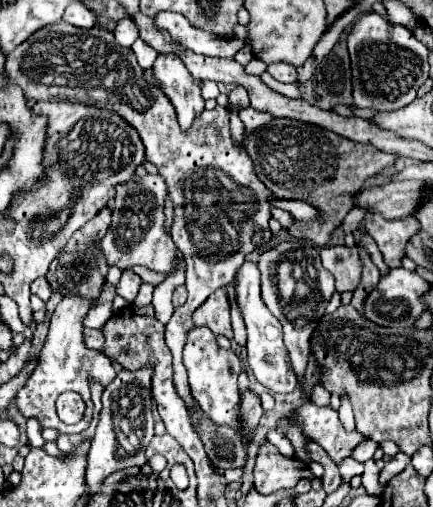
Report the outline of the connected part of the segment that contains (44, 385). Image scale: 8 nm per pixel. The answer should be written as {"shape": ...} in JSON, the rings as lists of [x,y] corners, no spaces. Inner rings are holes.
{"shape":[[[66,293],[56,311],[50,317],[50,329],[48,329],[48,339],[40,351],[40,363],[34,369],[32,377],[28,383],[18,391],[16,401],[18,409],[22,411],[24,417],[38,417],[42,427],[52,427],[62,433],[80,433],[90,425],[92,419],[92,401],[90,401],[90,379],[100,381],[102,385],[108,385],[114,377],[116,371],[110,363],[110,359],[98,351],[98,349],[88,349],[84,343],[84,317],[92,309],[92,301],[80,293]],[[64,391],[76,391],[82,395],[86,403],[86,413],[78,425],[66,425],[58,419],[56,413],[56,399]]]}

